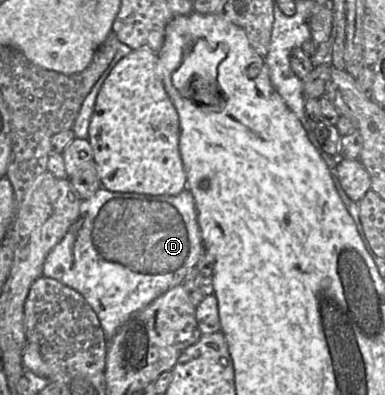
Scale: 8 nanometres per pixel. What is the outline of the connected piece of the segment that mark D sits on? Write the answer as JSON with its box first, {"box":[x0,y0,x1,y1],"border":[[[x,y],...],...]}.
{"box":[43,186,205,342],"border":[[[187,186],[177,196],[151,196],[137,193],[120,193],[101,188],[89,199],[82,200],[80,216],[69,228],[63,239],[55,245],[47,255],[43,266],[43,276],[57,279],[83,296],[97,314],[105,338],[109,342],[133,312],[151,303],[169,289],[181,284],[188,271],[196,265],[203,253],[205,253],[205,250],[198,223],[197,208],[194,196]]]}

